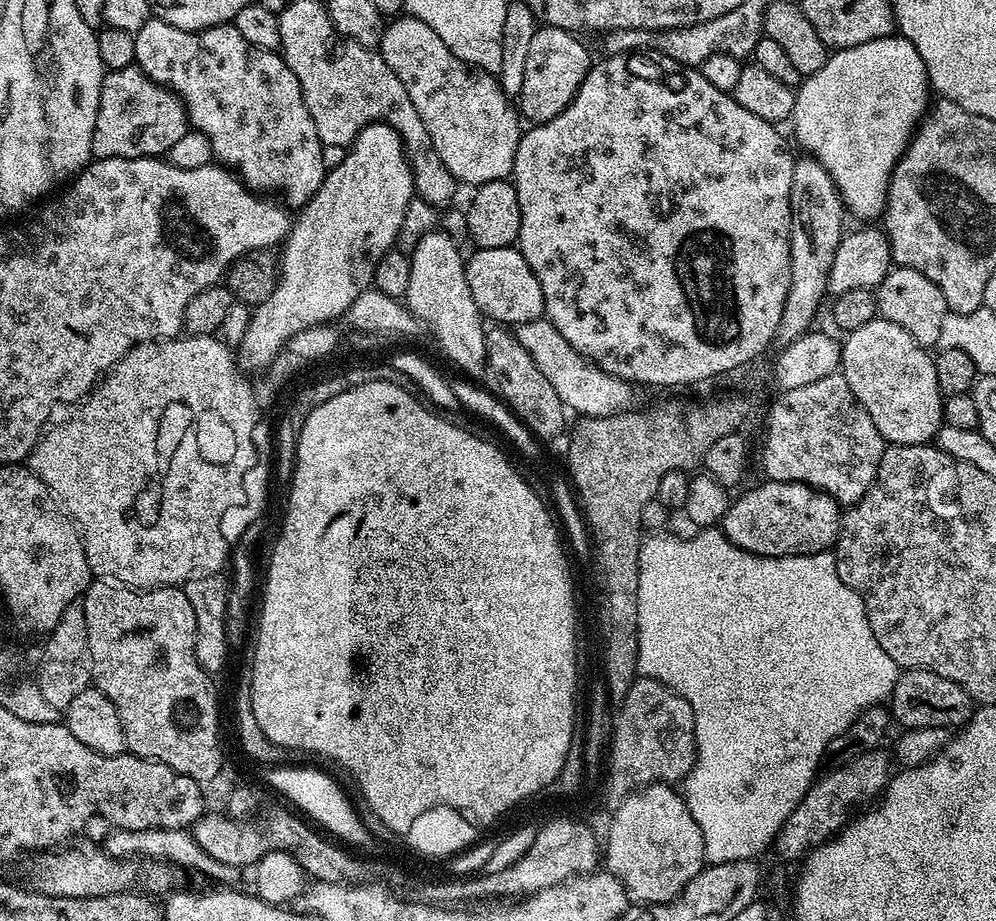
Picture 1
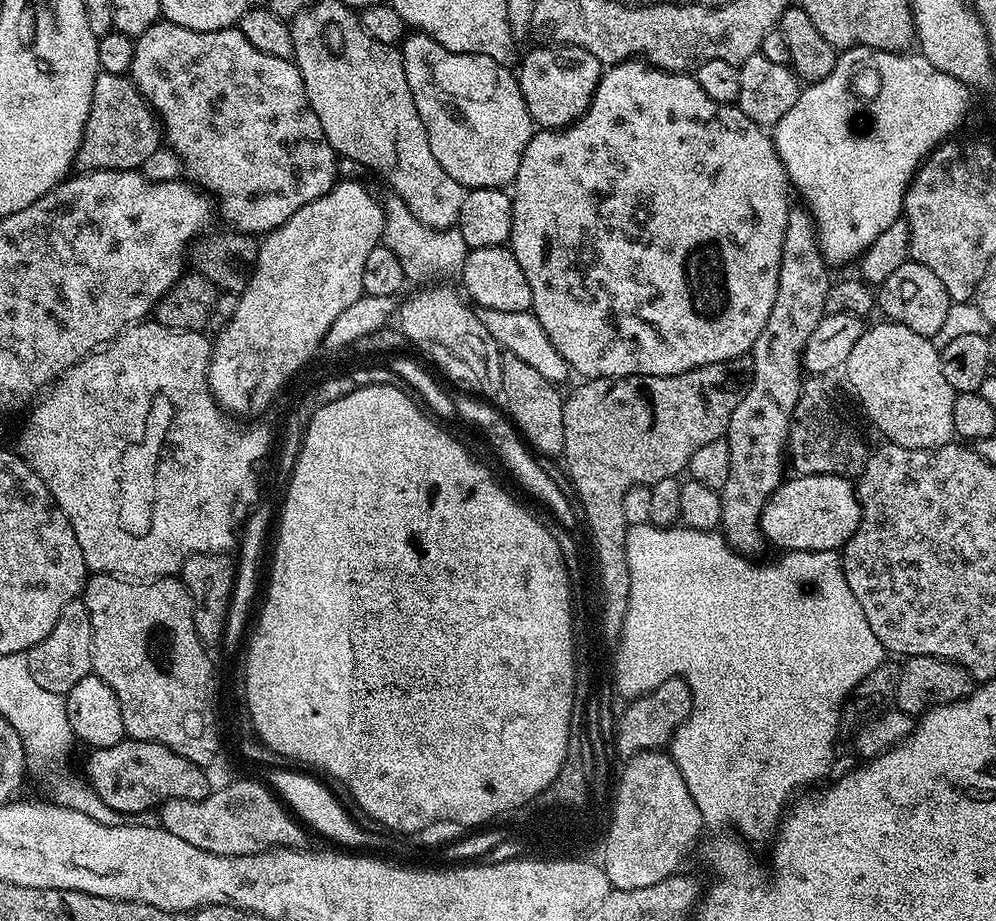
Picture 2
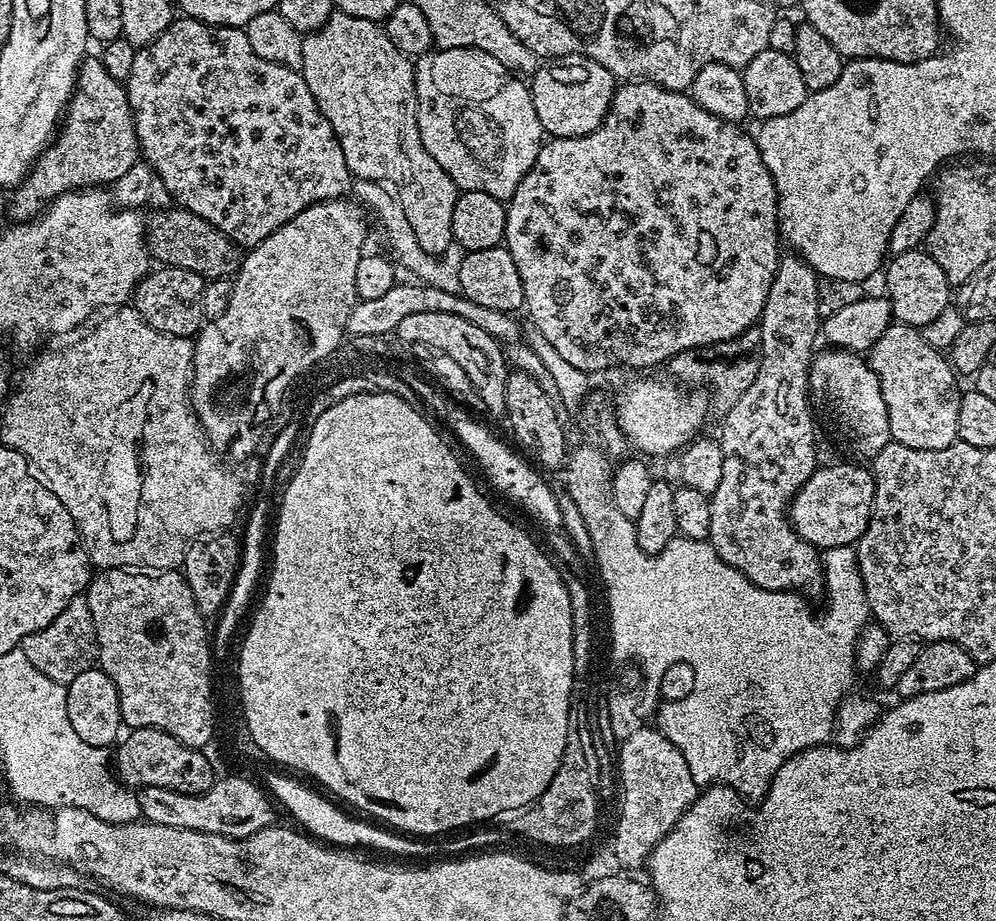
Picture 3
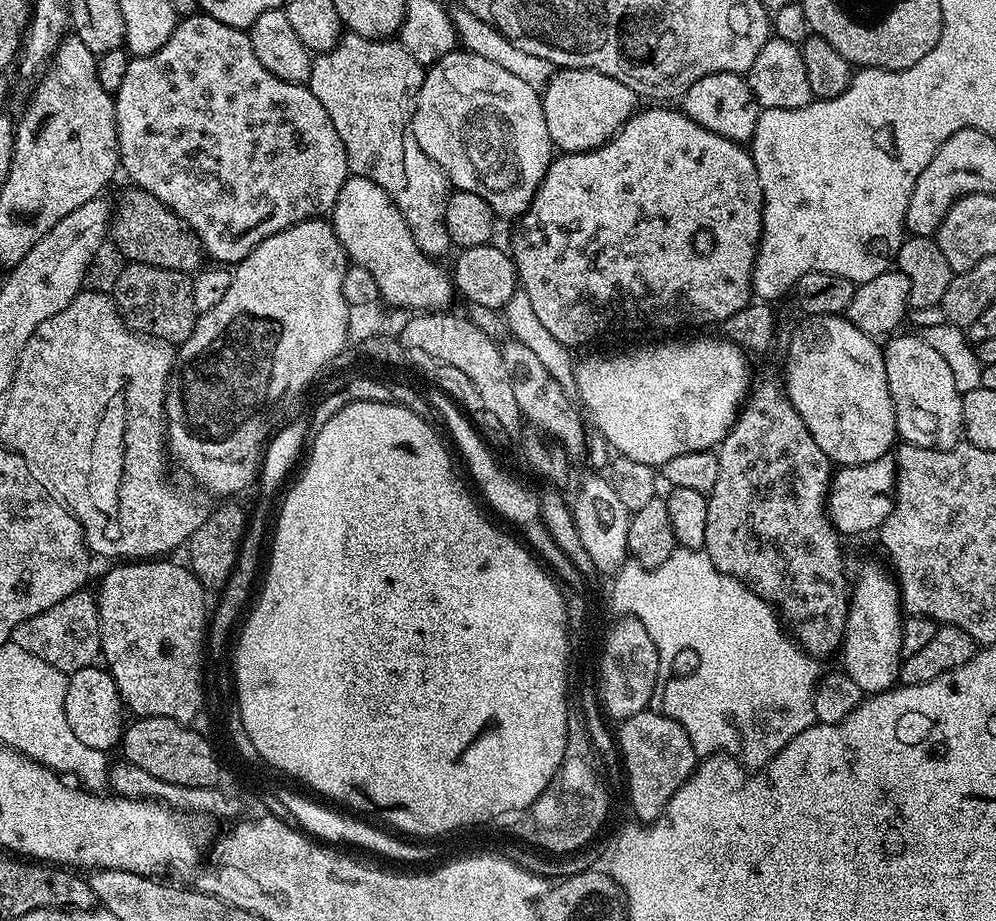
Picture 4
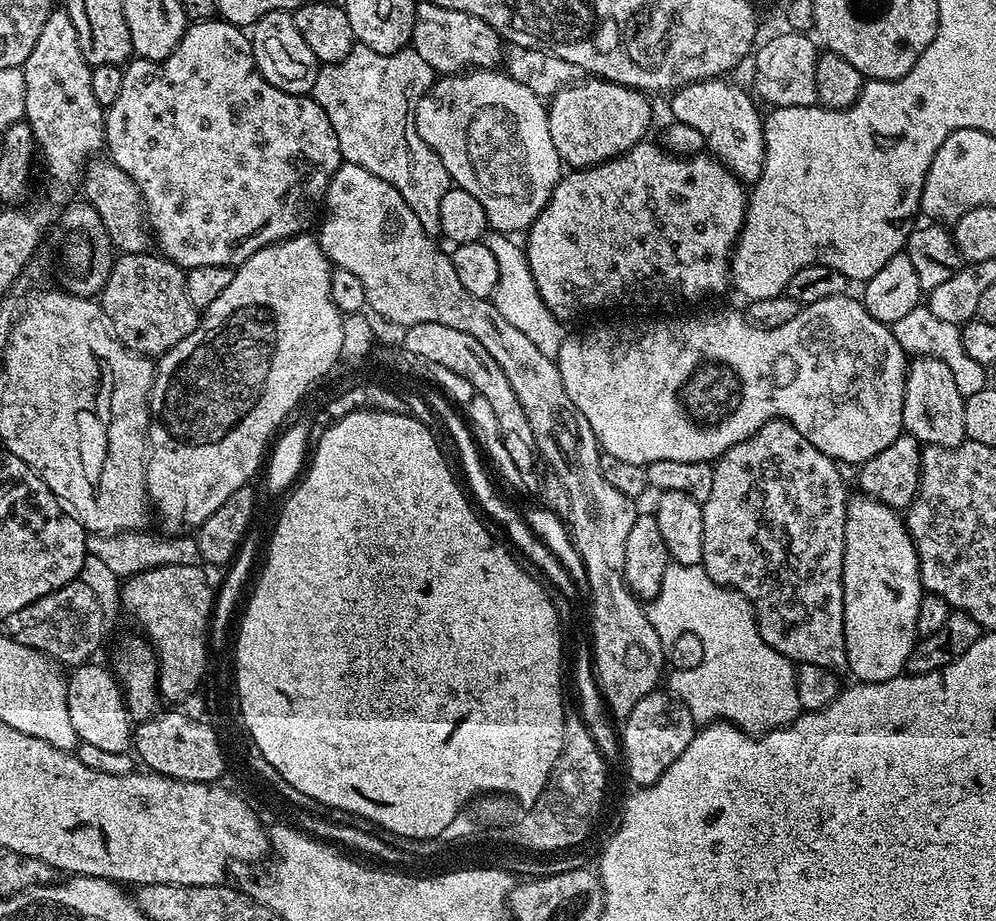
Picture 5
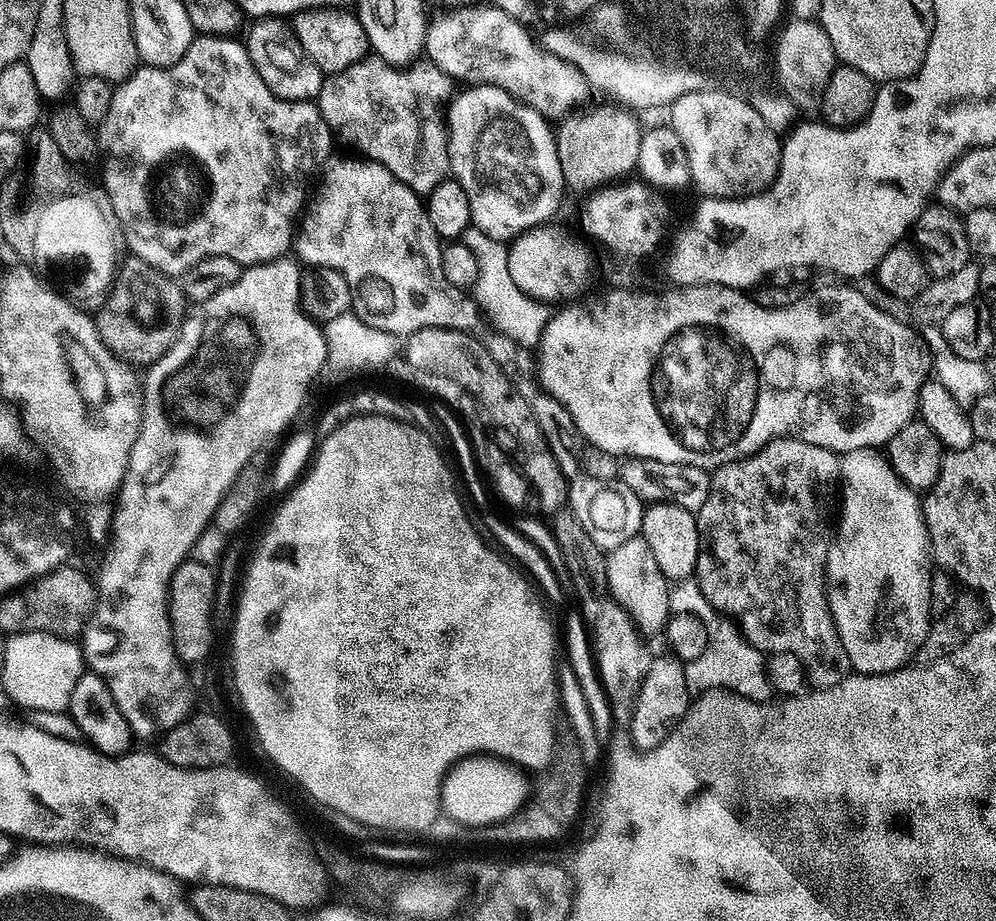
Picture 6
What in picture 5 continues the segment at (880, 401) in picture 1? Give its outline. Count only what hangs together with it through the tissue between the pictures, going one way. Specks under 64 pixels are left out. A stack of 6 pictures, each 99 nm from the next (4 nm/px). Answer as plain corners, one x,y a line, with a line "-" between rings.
933,356
913,359
909,363
908,374
904,377
904,401
900,419
903,431
924,446
933,444
939,448
953,448
964,443
964,398
958,392
957,383
945,362
938,361

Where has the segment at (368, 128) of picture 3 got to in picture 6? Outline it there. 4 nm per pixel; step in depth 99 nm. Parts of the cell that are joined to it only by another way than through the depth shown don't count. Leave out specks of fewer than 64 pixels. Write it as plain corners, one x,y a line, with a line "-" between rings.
372,54
346,70
331,73
320,91
318,107
333,134
353,144
361,157
386,166
424,198
450,172
448,133
441,120
441,109
454,95
452,86
453,78
430,62
400,67

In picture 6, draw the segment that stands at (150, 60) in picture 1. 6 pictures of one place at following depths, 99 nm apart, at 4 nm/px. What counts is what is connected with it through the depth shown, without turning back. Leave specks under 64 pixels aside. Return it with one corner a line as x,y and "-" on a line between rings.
200,34
193,39
190,50
186,50
182,59
174,62
174,66
169,68
140,66
127,80
119,81
118,87
112,93
110,110
104,123
98,128
99,147
103,155
104,152
108,155
104,160
102,188
106,193
106,200
112,203
112,208
120,219
122,240
124,244
128,243
128,248
132,251
129,253
135,259
154,266
159,272
176,278
207,256
229,256
242,266
265,264
267,260
281,259
287,253
284,251
287,248
289,251
293,247
298,217
305,211
306,201
310,196
308,175
315,170
316,163
318,168
321,163
320,156
328,158
333,155
332,140
334,141
334,134
322,118
319,107
307,100
283,100
275,96
270,86
262,82
258,70
254,70
254,62
250,62
248,49
241,41
239,44
236,38

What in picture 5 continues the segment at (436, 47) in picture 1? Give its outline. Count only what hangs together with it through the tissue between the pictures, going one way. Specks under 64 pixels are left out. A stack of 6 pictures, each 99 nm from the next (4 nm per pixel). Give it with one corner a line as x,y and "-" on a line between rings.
465,70
459,74
441,75
429,88
428,93
418,102
416,129
422,142
426,142
426,146
430,146
430,150
434,150
434,154
438,154
442,166
446,166
448,175
452,177
453,181
459,187
465,188
470,194
474,194
474,198
478,198
478,202
482,202
482,210
486,210
489,229
505,234
517,234
516,232
521,231
520,233
523,233
531,228
533,222
538,218
538,214
542,214
546,202
550,202
550,194
554,190
554,186
560,181
562,161
558,150
554,150
553,140
550,139
550,122
548,121
548,109
545,101
538,94
534,94
534,90
530,90
530,86
522,86
522,82
518,82
514,77
508,75
507,71

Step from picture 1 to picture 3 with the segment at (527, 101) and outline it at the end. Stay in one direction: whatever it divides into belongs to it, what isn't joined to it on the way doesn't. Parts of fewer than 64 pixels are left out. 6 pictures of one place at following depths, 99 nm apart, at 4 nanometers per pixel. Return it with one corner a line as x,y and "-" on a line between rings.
561,56
544,62
530,76
534,114
549,137
578,138
598,130
604,123
618,81
606,70
585,56

